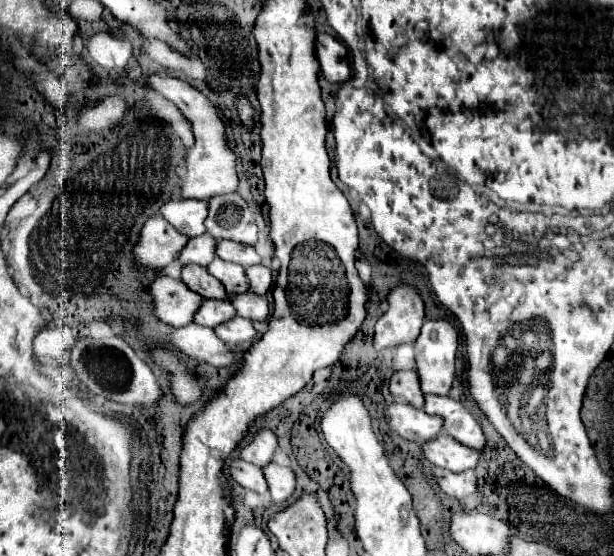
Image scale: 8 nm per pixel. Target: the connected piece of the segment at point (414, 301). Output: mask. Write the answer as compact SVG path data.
M397 287L389 295L389 311L377 321L373 347L377 351L415 343L425 319L421 297L411 287Z

